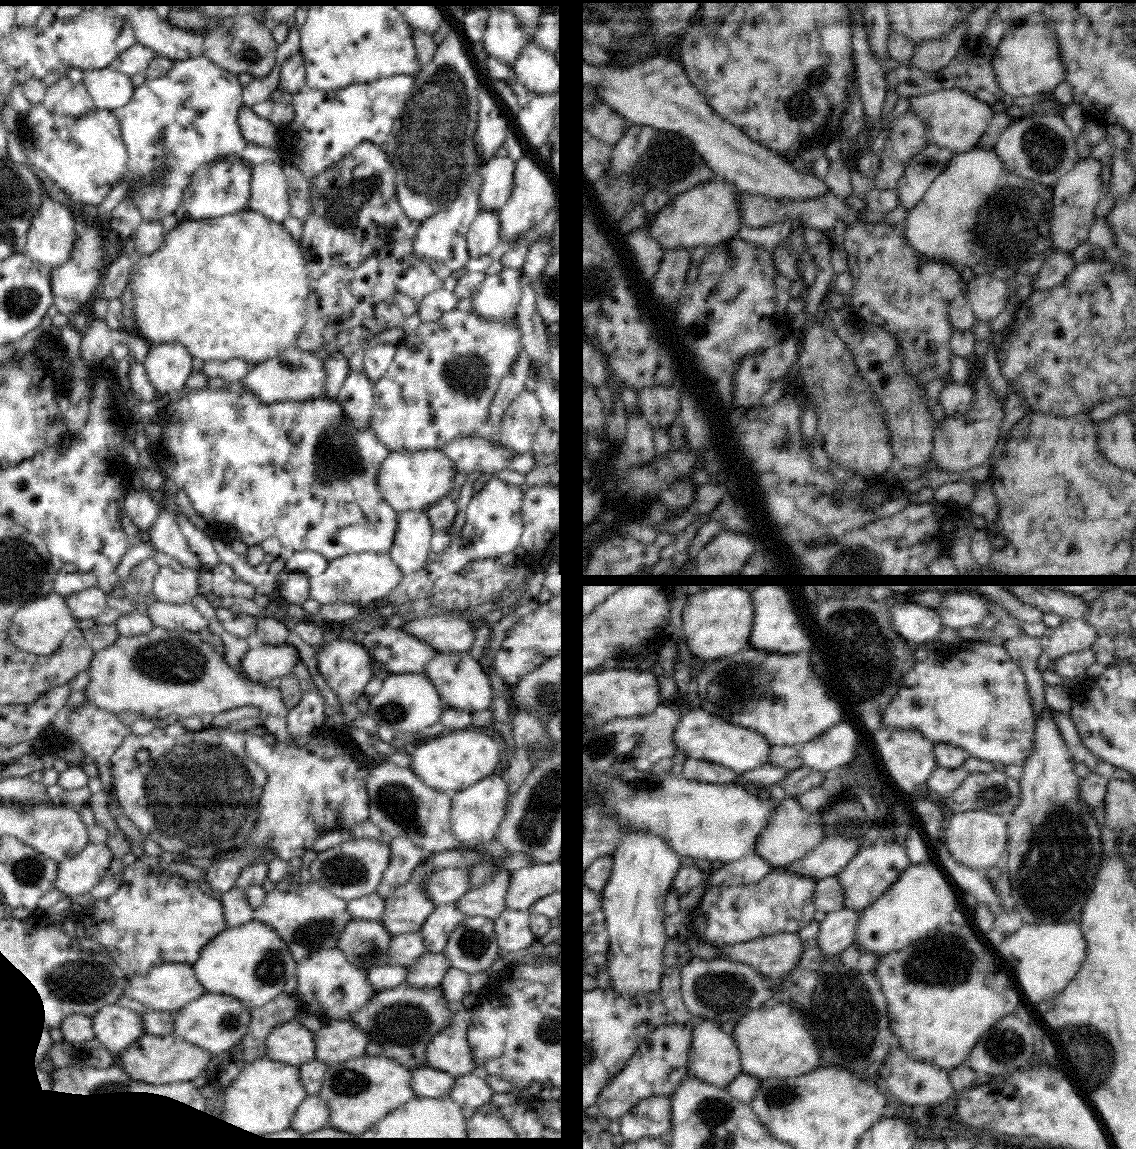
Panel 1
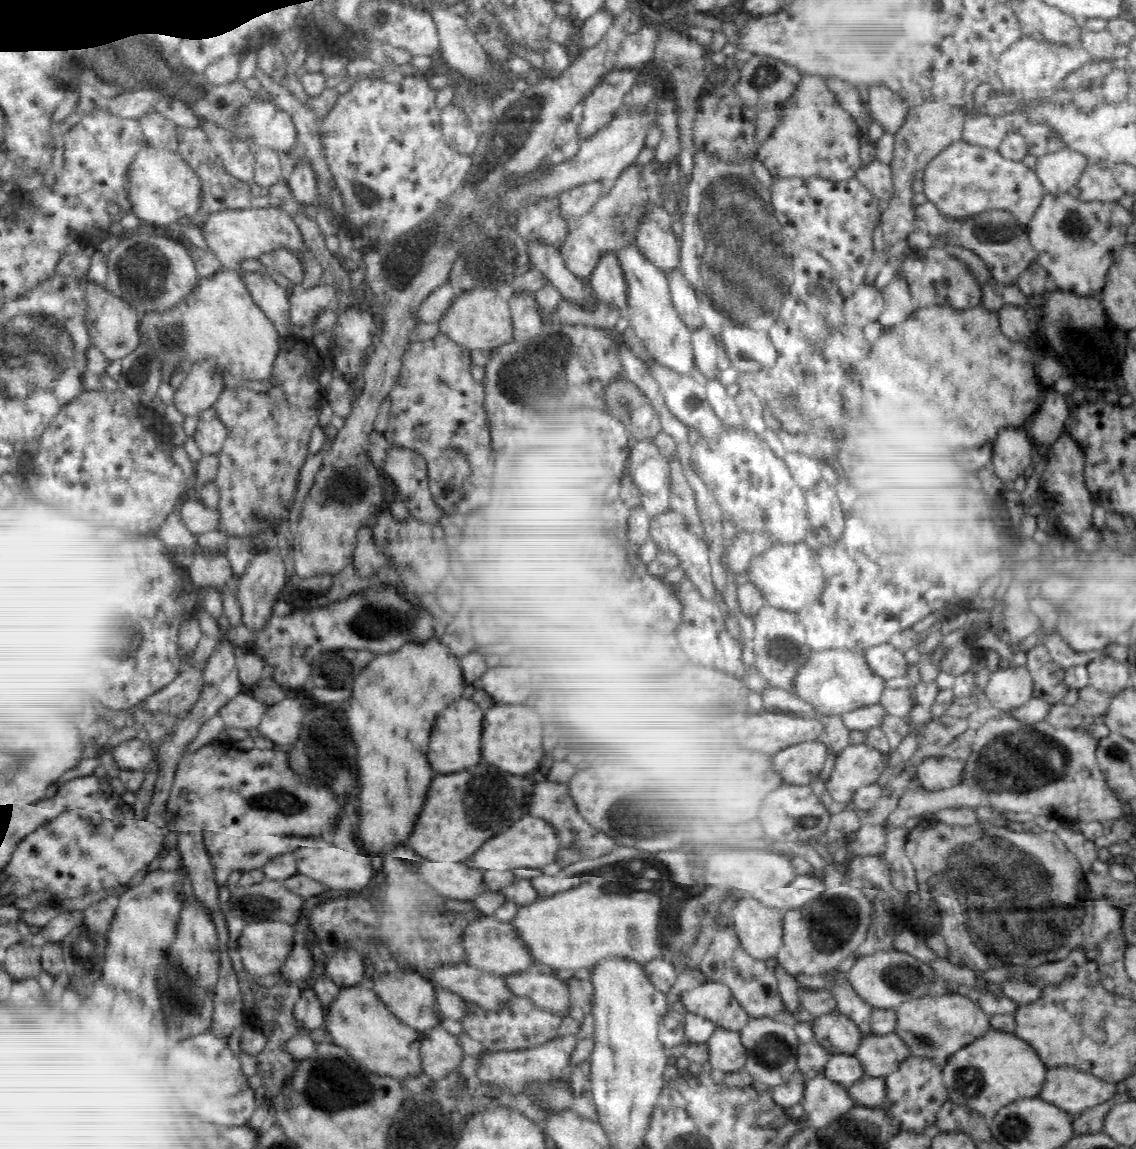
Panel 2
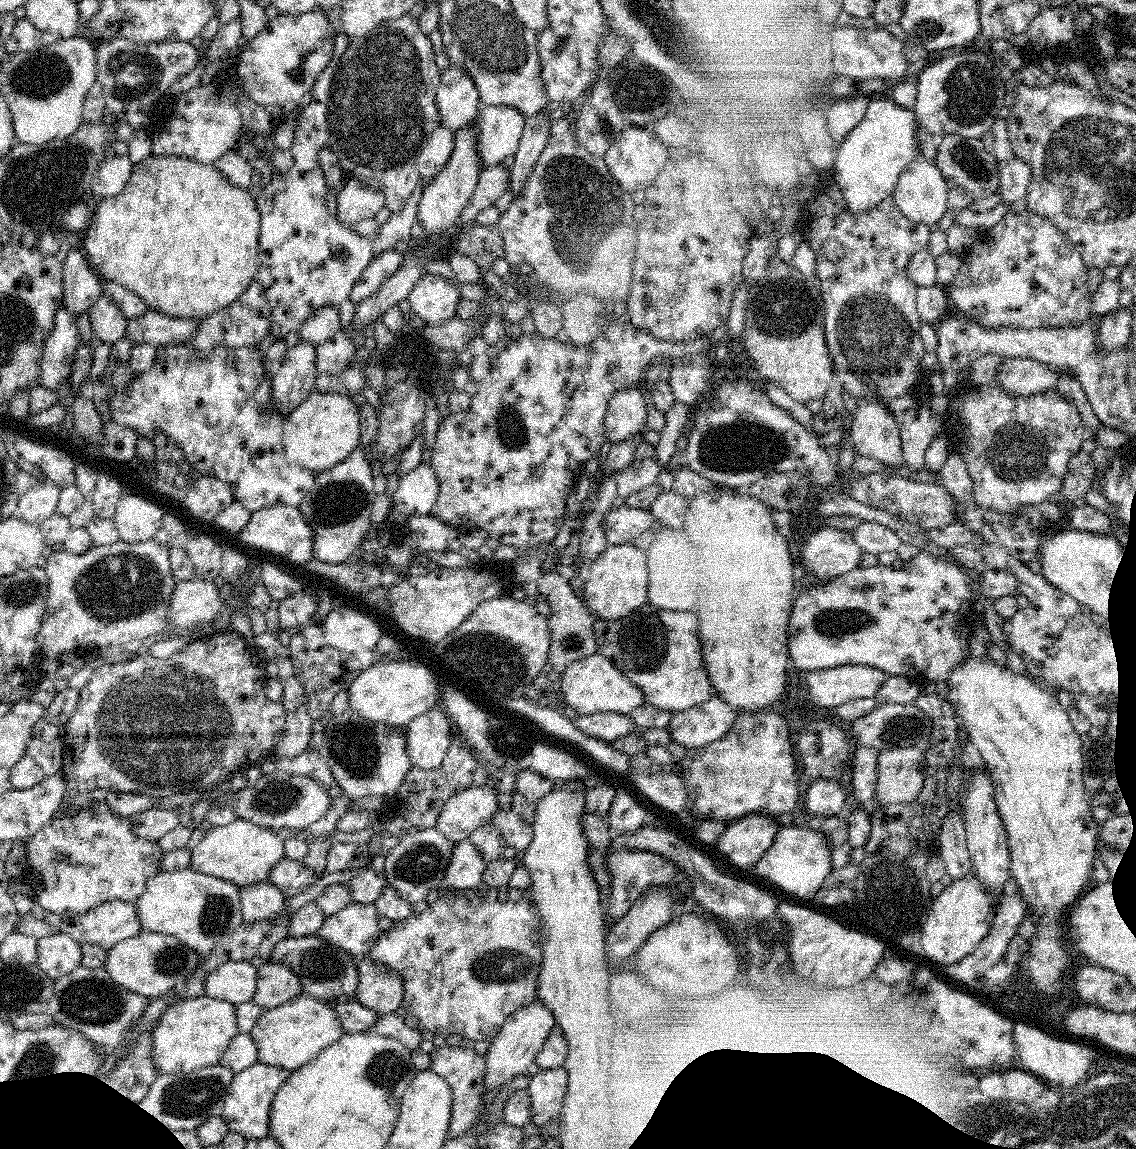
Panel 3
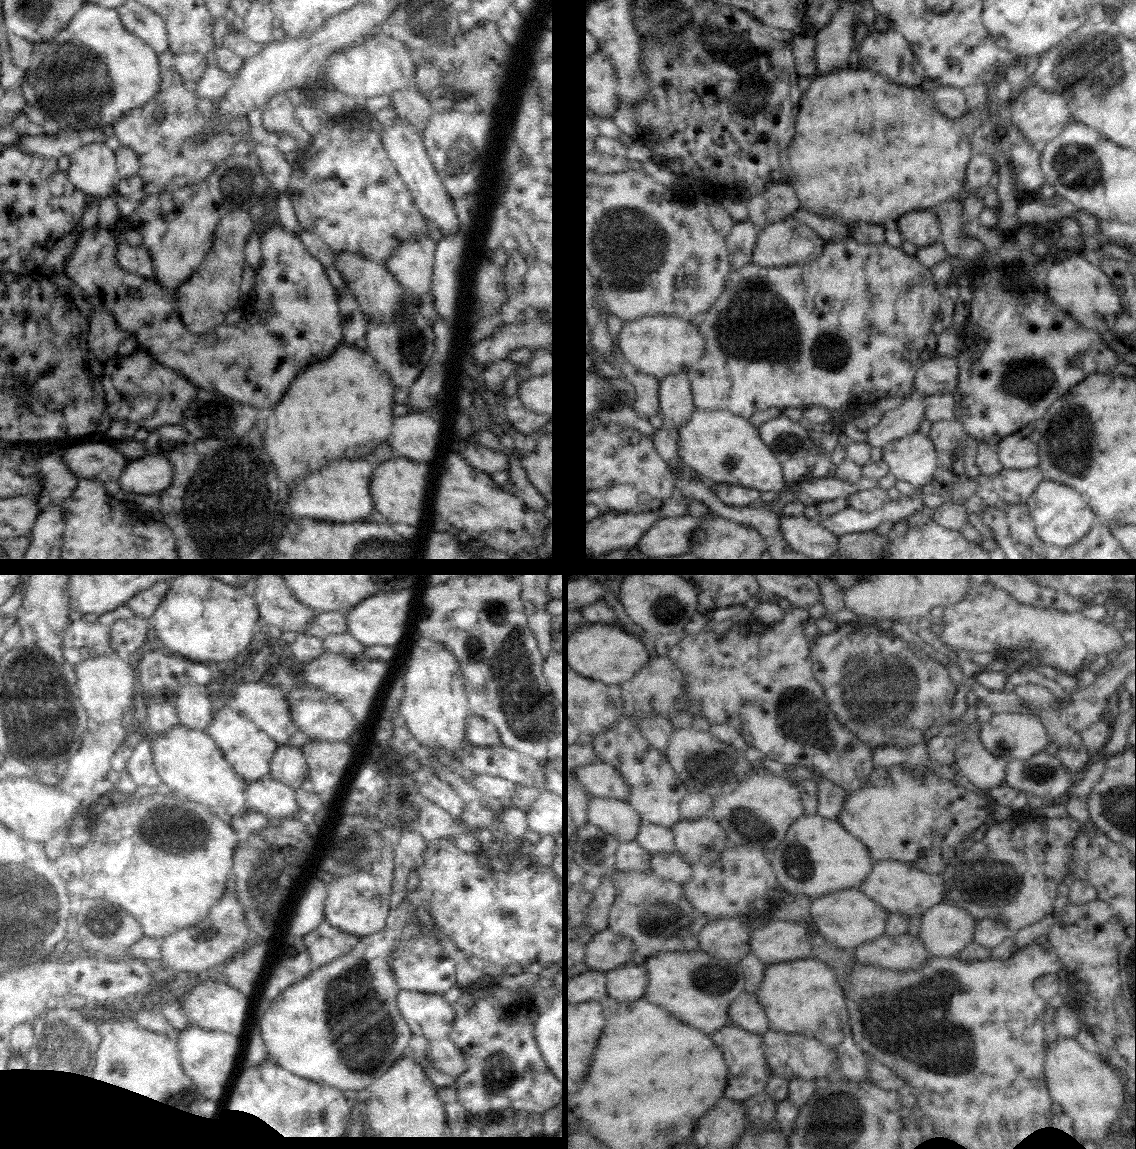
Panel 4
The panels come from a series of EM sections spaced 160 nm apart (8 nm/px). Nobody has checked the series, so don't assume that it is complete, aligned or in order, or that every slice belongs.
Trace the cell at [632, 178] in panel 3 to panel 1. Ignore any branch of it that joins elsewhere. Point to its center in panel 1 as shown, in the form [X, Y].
[706, 214]

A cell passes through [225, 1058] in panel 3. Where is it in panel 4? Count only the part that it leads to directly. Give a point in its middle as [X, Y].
[745, 1012]

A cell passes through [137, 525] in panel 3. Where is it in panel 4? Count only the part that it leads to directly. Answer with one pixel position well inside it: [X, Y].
[912, 459]

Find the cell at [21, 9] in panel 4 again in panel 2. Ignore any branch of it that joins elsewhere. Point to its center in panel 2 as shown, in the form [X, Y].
[152, 274]

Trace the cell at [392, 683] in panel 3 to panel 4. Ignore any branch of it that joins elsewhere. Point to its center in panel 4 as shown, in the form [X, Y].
[610, 655]

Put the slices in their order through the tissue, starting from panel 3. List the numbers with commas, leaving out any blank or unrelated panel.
3, 2, 1, 4

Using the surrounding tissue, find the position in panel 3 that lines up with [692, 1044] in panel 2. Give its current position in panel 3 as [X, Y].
[503, 852]

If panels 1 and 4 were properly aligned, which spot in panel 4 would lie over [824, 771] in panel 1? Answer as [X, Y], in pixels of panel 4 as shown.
[309, 650]

